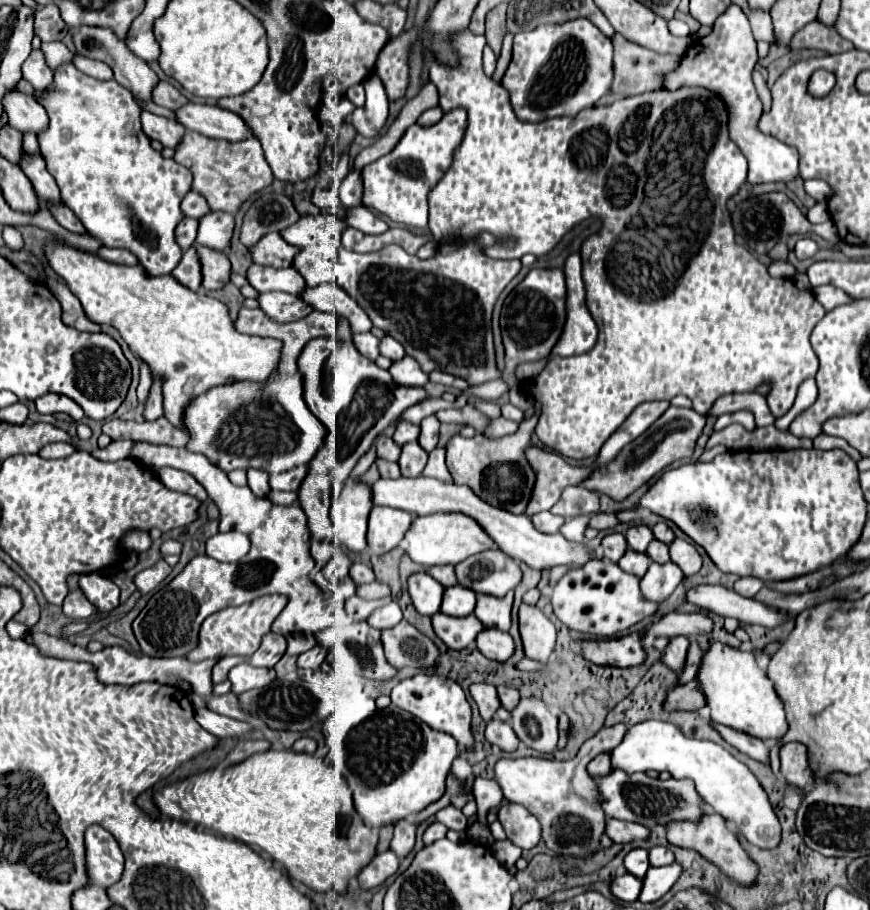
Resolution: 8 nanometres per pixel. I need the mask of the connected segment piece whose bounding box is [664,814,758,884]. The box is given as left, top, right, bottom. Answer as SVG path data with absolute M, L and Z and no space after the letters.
M702 814L702 818L698 822L668 822L666 826L666 838L670 844L676 846L684 846L684 848L694 848L698 850L704 858L708 858L710 862L714 862L728 878L742 882L742 884L750 884L754 882L758 868L756 864L748 858L748 854L744 852L744 848L740 846L736 834L726 826L726 820L718 814Z

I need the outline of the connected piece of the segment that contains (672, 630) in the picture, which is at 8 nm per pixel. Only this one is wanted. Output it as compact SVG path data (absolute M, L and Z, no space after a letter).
M670 612L662 620L654 622L650 630L646 630L646 636L700 636L700 634L710 634L714 630L714 622L708 614L704 612L692 612L692 614L682 614L682 612Z

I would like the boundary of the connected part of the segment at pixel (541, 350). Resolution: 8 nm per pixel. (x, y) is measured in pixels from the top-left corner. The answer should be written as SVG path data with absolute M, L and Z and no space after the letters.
M532 268L528 276L508 294L502 316L500 316L500 328L502 338L506 346L506 370L504 380L512 386L516 384L514 368L520 362L540 360L546 358L552 350L552 346L558 342L566 322L566 280L562 270L542 270Z

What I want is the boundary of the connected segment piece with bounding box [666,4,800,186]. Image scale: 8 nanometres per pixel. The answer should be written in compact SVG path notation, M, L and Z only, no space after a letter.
M730 4L728 10L718 16L712 34L696 40L684 54L680 66L666 76L666 90L678 90L680 86L704 86L716 90L726 106L730 108L730 136L748 160L748 182L768 184L768 182L792 182L800 176L798 170L798 150L790 144L780 142L774 136L758 132L756 122L763 114L763 105L756 94L752 72L758 60L756 40L750 30L750 22L740 6Z

